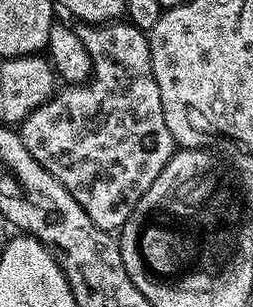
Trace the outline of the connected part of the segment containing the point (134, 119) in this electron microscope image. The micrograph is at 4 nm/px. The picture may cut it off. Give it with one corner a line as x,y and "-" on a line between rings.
126,20
83,24
77,31
89,52
90,79
82,85
64,85
18,131
29,156
85,208
89,220
115,232
129,220
137,200
149,192
177,147
165,128
147,34

